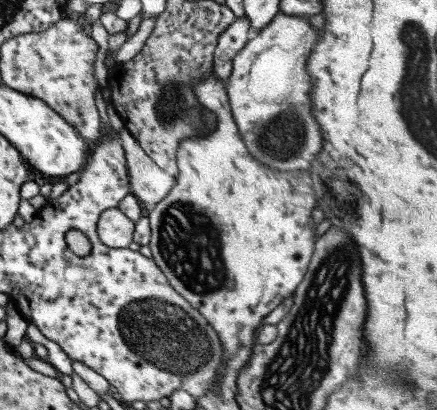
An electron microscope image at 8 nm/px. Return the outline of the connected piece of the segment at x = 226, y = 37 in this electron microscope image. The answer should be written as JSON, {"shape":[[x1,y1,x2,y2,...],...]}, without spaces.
{"shape":[[246,16,235,17,217,39,213,51,213,71,220,81,225,81,231,72,231,61,236,52,253,38,257,31]]}

